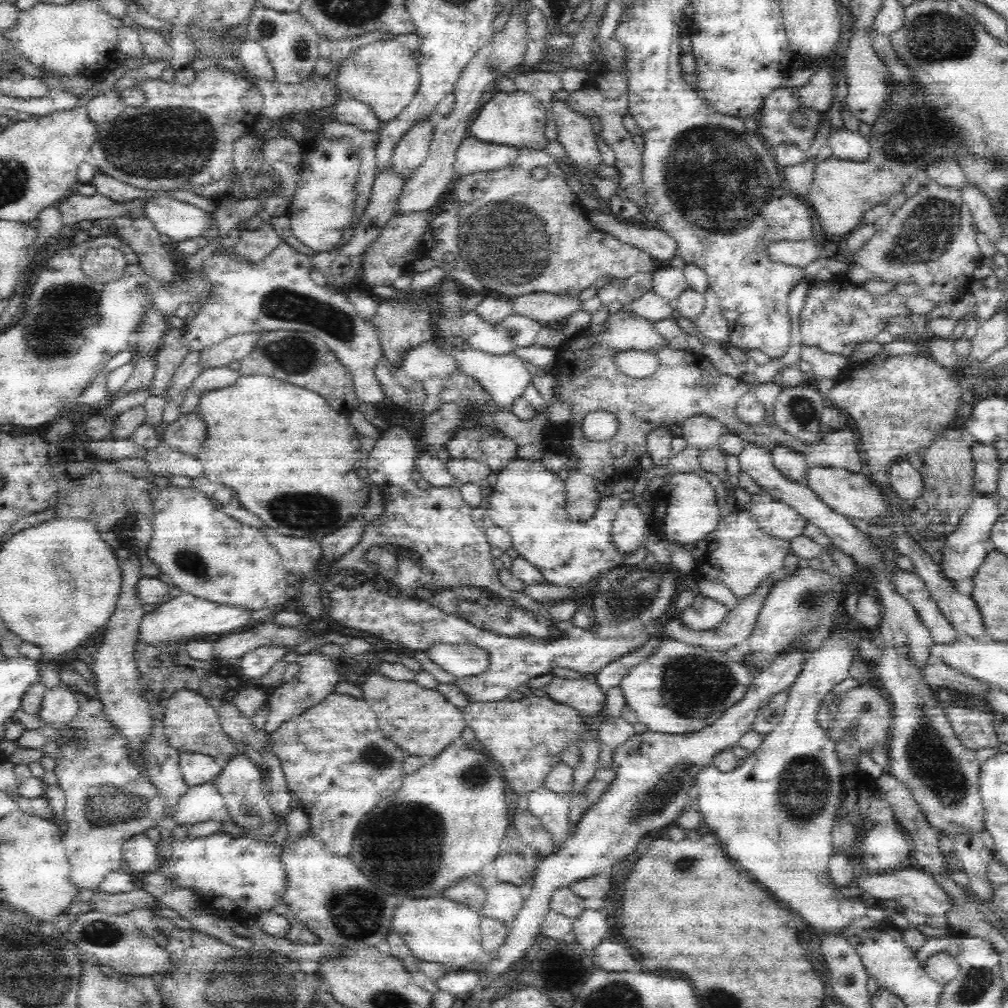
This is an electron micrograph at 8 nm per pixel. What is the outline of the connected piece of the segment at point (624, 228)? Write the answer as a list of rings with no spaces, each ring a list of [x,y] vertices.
[[[607,211],[605,213],[590,212],[588,221],[595,229],[604,231],[618,238],[620,242],[646,252],[661,266],[668,265],[672,258],[678,256],[678,244],[662,229],[642,229],[619,220]]]

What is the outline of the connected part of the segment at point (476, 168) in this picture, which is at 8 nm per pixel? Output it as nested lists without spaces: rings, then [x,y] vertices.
[[[469,137],[460,144],[456,154],[456,177],[514,166],[516,158],[516,147],[492,145]]]

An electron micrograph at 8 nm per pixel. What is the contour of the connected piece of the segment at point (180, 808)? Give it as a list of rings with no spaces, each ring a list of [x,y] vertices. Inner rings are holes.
[[[213,783],[190,787],[173,811],[175,826],[194,826],[208,820],[230,821],[223,796]]]

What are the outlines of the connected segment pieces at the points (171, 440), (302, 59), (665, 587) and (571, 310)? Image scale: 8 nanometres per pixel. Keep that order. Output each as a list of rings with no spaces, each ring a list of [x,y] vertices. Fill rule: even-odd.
[[[197,410],[179,416],[163,425],[159,431],[161,442],[181,453],[197,456],[207,434],[207,426]]]
[[[256,6],[246,20],[248,36],[256,39],[266,51],[268,60],[275,70],[275,78],[282,84],[296,84],[306,80],[314,73],[318,60],[318,42],[320,37],[312,23],[304,19],[300,11],[281,13],[266,7]]]
[[[392,424],[386,431],[383,431],[371,452],[366,457],[366,475],[367,480],[373,485],[378,486],[383,494],[384,510],[383,513],[372,522],[366,523],[364,532],[362,532],[362,538],[360,542],[356,543],[356,546],[352,547],[350,552],[347,552],[342,556],[341,559],[334,561],[333,563],[324,563],[321,566],[321,573],[319,574],[318,582],[322,591],[328,592],[330,598],[330,605],[326,609],[326,615],[341,625],[353,628],[359,631],[375,634],[384,640],[390,642],[400,642],[402,646],[410,648],[413,651],[425,652],[427,648],[430,648],[432,644],[445,642],[446,644],[473,644],[482,651],[488,653],[490,657],[490,668],[486,670],[486,673],[476,675],[473,677],[466,677],[463,679],[456,679],[454,684],[462,690],[466,698],[470,703],[475,702],[496,702],[507,699],[518,686],[527,684],[528,680],[532,678],[547,677],[549,678],[552,670],[554,669],[569,669],[574,670],[582,675],[591,677],[594,673],[598,673],[602,668],[606,667],[610,662],[618,660],[623,655],[629,654],[630,652],[636,651],[642,644],[651,642],[660,638],[660,631],[658,628],[672,616],[672,608],[676,598],[678,597],[680,590],[680,579],[679,572],[676,571],[671,565],[665,567],[661,564],[656,564],[653,567],[645,566],[640,570],[632,570],[627,572],[622,580],[612,582],[612,590],[604,592],[602,596],[594,598],[594,612],[596,612],[596,622],[598,626],[594,630],[581,630],[574,626],[571,621],[554,621],[549,618],[541,617],[536,619],[533,613],[529,613],[527,610],[533,612],[539,612],[544,609],[544,606],[538,605],[536,601],[532,601],[526,594],[521,592],[512,592],[507,590],[499,580],[497,570],[492,565],[493,557],[490,554],[489,542],[486,540],[485,531],[480,527],[476,526],[472,521],[472,507],[468,506],[468,503],[462,498],[461,489],[458,486],[442,486],[429,487],[422,489],[418,487],[416,481],[412,479],[412,471],[415,470],[414,456],[419,450],[419,445],[416,444],[416,440],[410,437],[408,431],[402,425]]]
[[[530,293],[509,300],[513,314],[525,316],[546,325],[560,325],[582,308],[576,296],[558,296],[550,293]]]

